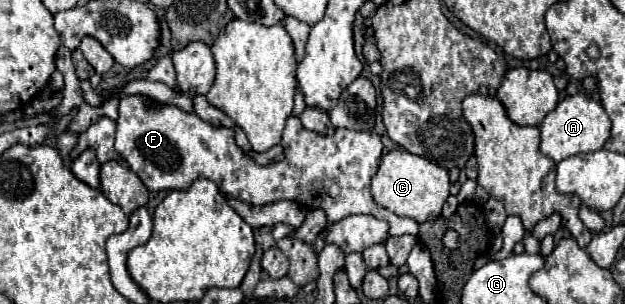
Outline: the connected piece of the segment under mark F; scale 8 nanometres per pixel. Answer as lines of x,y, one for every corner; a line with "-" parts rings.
125,95
119,99
119,117
117,117
117,133
115,133
115,151
129,163
131,171
135,171
141,181
151,191
185,191
191,187
195,179
209,179
213,181
223,195
239,197
241,201
247,201
249,205
269,205
277,203
281,199
295,201
309,209
323,209
327,213
329,224
341,221
347,215
353,213
369,213
373,217
389,221
391,229
389,235
417,235
419,223
409,217
397,217
395,213
383,209
377,205
371,197
371,179
379,169
381,163
381,137
375,133
363,133
363,131
349,131
349,129
337,129
335,135
319,135
313,131
307,131
297,117
289,117
285,131
283,131
283,149
285,159
277,161
275,165
255,165
249,157
243,157
243,151
235,145
233,131
227,127
213,127
211,123
201,121
195,113
181,111
175,105
153,101
147,95

